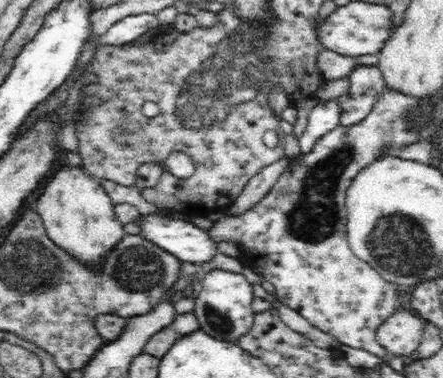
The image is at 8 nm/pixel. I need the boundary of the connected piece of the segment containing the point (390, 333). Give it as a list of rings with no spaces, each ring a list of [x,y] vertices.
[[[401,308],[377,328],[376,339],[386,353],[408,356],[416,351],[425,324],[426,321],[415,313]]]

